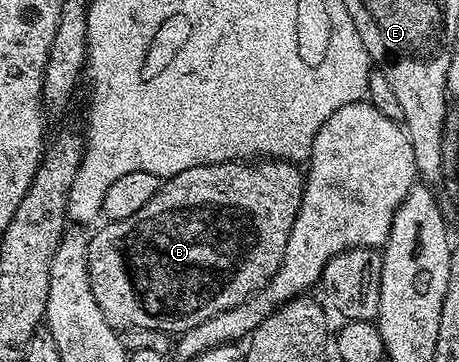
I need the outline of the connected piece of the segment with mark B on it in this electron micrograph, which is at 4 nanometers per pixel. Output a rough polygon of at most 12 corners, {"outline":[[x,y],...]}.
{"outline":[[296,164],[162,180],[87,239],[116,329],[182,333],[275,276]]}

